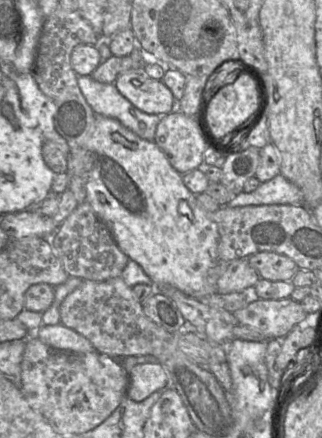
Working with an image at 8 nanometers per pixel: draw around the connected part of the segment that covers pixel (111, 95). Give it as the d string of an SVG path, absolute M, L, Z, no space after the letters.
M83 75L78 76L78 86L86 101L97 115L116 119L140 138L148 141L154 140L161 116L148 114L136 108L118 91L114 83L100 83L95 81L91 75Z

